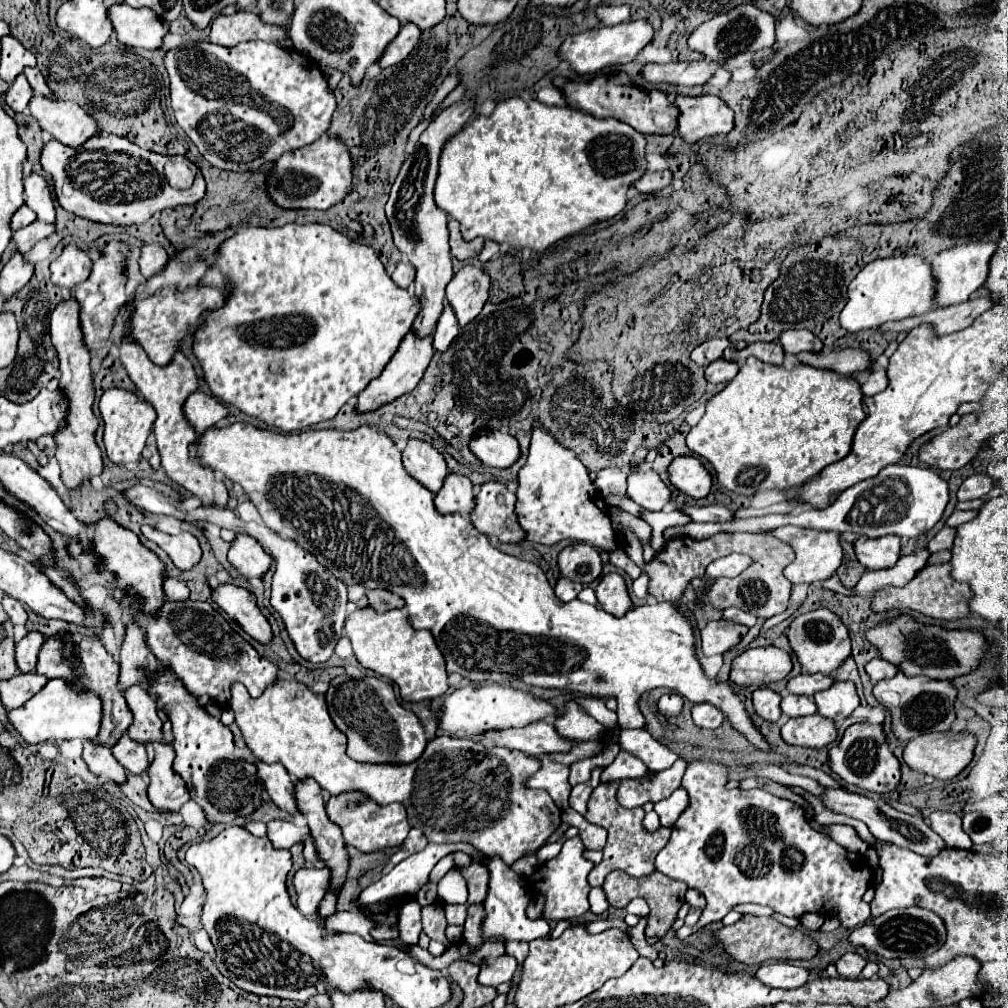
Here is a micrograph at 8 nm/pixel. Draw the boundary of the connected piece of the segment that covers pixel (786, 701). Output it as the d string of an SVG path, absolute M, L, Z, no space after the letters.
M785 695L781 701L781 709L787 711L789 717L803 717L817 711L817 705L811 697L805 695Z

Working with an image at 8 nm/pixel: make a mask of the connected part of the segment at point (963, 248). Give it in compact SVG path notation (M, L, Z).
M975 241L975 243L963 243L963 245L953 245L943 249L941 253L937 253L933 257L933 269L935 269L935 277L937 277L937 297L935 297L935 305L937 307L947 307L947 305L955 305L955 303L963 303L969 299L969 295L973 291L977 291L989 273L989 259L995 251L997 243L995 241Z

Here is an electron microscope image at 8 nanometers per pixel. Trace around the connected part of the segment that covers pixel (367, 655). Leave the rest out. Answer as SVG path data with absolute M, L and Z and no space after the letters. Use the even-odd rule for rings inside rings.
M371 607L355 609L345 621L345 635L353 645L357 661L365 669L371 669L377 675L395 683L405 701L423 701L447 693L449 685L445 659L431 631L413 629L401 609L391 609L385 613L377 613Z

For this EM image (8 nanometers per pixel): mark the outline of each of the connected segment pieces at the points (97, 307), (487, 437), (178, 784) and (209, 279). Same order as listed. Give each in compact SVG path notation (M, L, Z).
M117 239L109 241L101 253L101 259L93 263L93 271L89 279L75 287L75 299L81 305L81 327L83 327L85 343L89 345L91 353L95 353L99 347L103 347L109 341L119 309L127 301L127 295L125 295L127 257L129 257L129 245L125 241L117 241Z
M497 429L479 431L471 439L469 449L485 465L497 467L497 469L511 467L519 459L519 443L517 443L517 439L513 435L501 433Z
M171 739L163 743L155 743L155 761L147 769L151 779L149 783L149 799L157 809L163 811L179 811L189 801L189 789L181 775L173 771L175 749Z
M309 223L309 225L285 225L285 227L241 227L231 239L227 239L221 249L217 261L211 265L209 273L203 277L201 285L213 285L217 289L229 289L229 299L225 307L205 313L205 327L201 327L195 333L195 345L193 351L203 367L205 381L211 387L213 395L221 401L235 405L243 413L261 419L263 423L277 427L283 433L305 429L313 423L327 421L339 413L339 409L355 395L359 395L371 379L379 377L385 369L385 365L391 361L391 357L397 353L399 343L403 337L411 331L411 325L421 311L421 301L415 295L409 295L407 289L401 289L393 283L393 279L387 275L383 263L375 255L375 251L363 243L351 241L339 231L331 229L329 225Z

